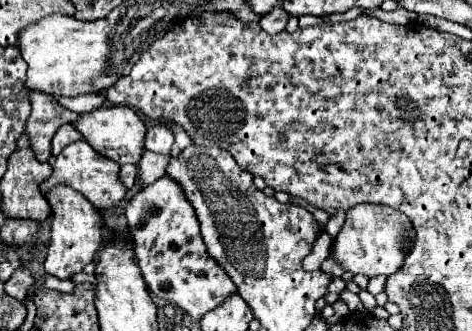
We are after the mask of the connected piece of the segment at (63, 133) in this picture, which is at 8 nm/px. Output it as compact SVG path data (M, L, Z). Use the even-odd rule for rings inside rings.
M69 123L67 125L61 125L51 141L51 151L53 151L53 157L57 157L57 153L63 151L63 147L67 147L69 143L73 141L79 141L81 135L77 133L77 129L73 129Z

